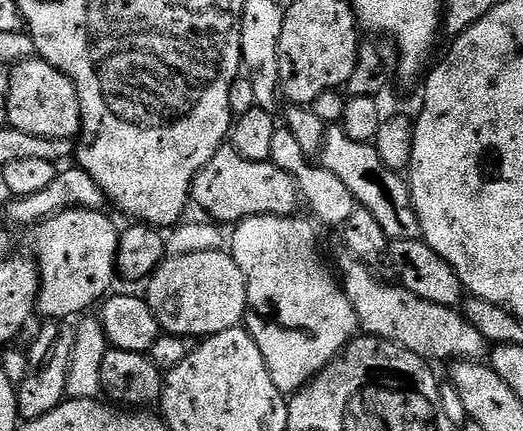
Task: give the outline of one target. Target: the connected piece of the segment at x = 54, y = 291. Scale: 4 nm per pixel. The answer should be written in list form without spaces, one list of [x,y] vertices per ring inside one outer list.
[[[70,207],[42,220],[33,228],[32,255],[38,264],[36,311],[39,316],[43,315],[43,320],[73,320],[73,315],[81,316],[86,313],[81,311],[107,298],[111,290],[109,287],[116,280],[120,227],[106,214],[105,210]]]

